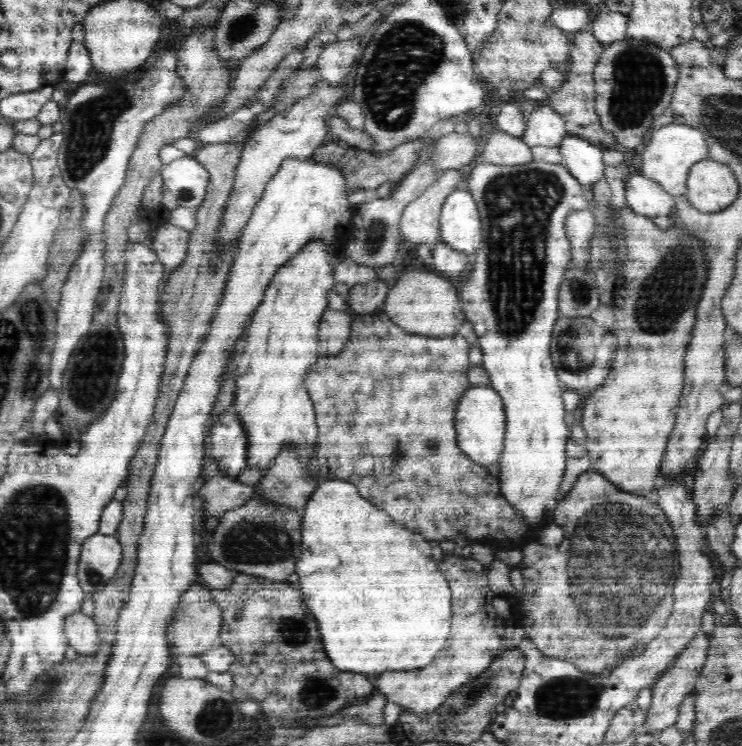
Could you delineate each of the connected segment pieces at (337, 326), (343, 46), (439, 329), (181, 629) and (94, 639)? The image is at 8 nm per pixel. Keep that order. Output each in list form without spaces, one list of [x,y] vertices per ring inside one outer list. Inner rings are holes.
[[[330,308],[322,315],[319,332],[318,350],[321,356],[327,357],[338,354],[351,335],[353,323],[352,314],[346,311],[337,311]]]
[[[365,37],[352,38],[346,41],[336,41],[333,44],[328,44],[324,46],[321,54],[318,57],[318,62],[316,62],[316,68],[321,75],[321,78],[328,83],[330,86],[340,86],[346,81],[346,77],[351,71],[351,68],[356,65],[356,56],[362,54],[363,49],[360,48],[361,39]]]
[[[410,270],[394,281],[396,284],[389,290],[382,310],[402,331],[427,337],[447,337],[458,332],[465,321],[465,312],[452,282],[422,270]]]
[[[199,581],[192,584],[178,602],[175,620],[166,628],[168,646],[175,658],[178,655],[200,655],[219,642],[220,628],[223,624],[222,609],[212,599],[209,589]]]
[[[78,612],[64,620],[64,634],[79,655],[94,654],[100,646],[98,627],[92,617]]]

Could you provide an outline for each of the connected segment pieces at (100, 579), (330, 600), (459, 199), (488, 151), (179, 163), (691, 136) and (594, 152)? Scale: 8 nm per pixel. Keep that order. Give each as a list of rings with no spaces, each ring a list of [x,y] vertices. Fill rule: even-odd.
[[[100,532],[87,538],[82,544],[82,554],[79,558],[77,575],[81,582],[81,588],[87,595],[102,590],[111,578],[116,574],[122,560],[122,546],[118,541],[117,533],[105,535]]]
[[[338,478],[320,482],[302,514],[304,552],[296,562],[298,587],[318,620],[324,650],[334,666],[362,674],[428,666],[450,634],[451,590],[447,578],[438,572],[432,546],[420,534],[386,520],[386,514],[365,500],[355,484]]]
[[[465,187],[453,190],[441,208],[440,241],[460,252],[474,252],[482,242],[481,218],[476,201]]]
[[[489,127],[485,133],[479,160],[499,165],[517,165],[532,161],[533,154],[531,148],[521,138],[512,137],[508,132]]]
[[[174,156],[161,170],[163,186],[176,196],[178,206],[199,207],[209,186],[209,172],[194,156]]]
[[[669,124],[652,130],[647,147],[641,148],[640,172],[646,178],[657,182],[668,194],[679,197],[686,194],[687,178],[693,164],[709,158],[708,148],[701,131],[683,124]]]
[[[567,134],[559,143],[558,151],[563,158],[561,164],[586,190],[592,191],[594,182],[604,177],[606,165],[602,161],[602,148],[577,135]]]

